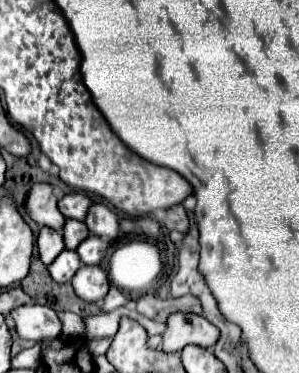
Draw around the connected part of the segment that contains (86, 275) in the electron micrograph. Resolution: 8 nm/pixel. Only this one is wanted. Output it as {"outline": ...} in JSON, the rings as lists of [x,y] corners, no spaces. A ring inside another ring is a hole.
{"outline":[[[82,265],[72,279],[72,287],[82,301],[98,303],[108,293],[108,277],[102,267]]]}

